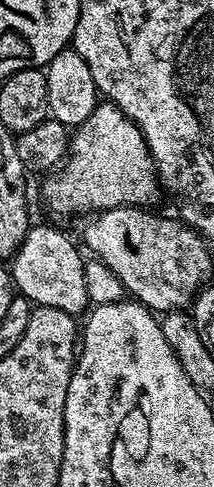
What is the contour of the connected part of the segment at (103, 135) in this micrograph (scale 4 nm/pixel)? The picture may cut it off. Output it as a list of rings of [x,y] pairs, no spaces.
[[[109,102],[98,103],[84,123],[70,132],[70,148],[66,151],[66,159],[43,180],[46,181],[42,184],[42,196],[47,206],[58,216],[70,216],[73,212],[97,214],[123,206],[146,206],[157,194],[158,188],[160,192],[160,177],[142,131],[116,105]]]

